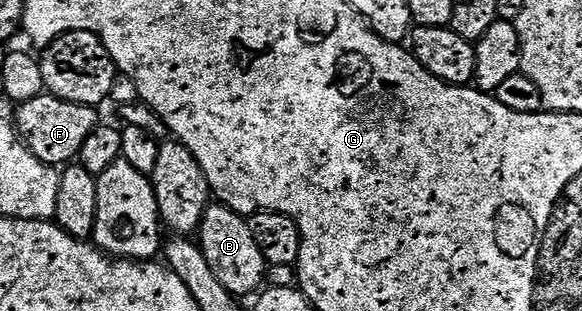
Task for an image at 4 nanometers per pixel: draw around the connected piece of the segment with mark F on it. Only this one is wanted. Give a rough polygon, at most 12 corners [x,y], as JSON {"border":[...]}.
{"border":[[48,93],[20,104],[17,134],[56,168],[80,156],[98,108]]}

